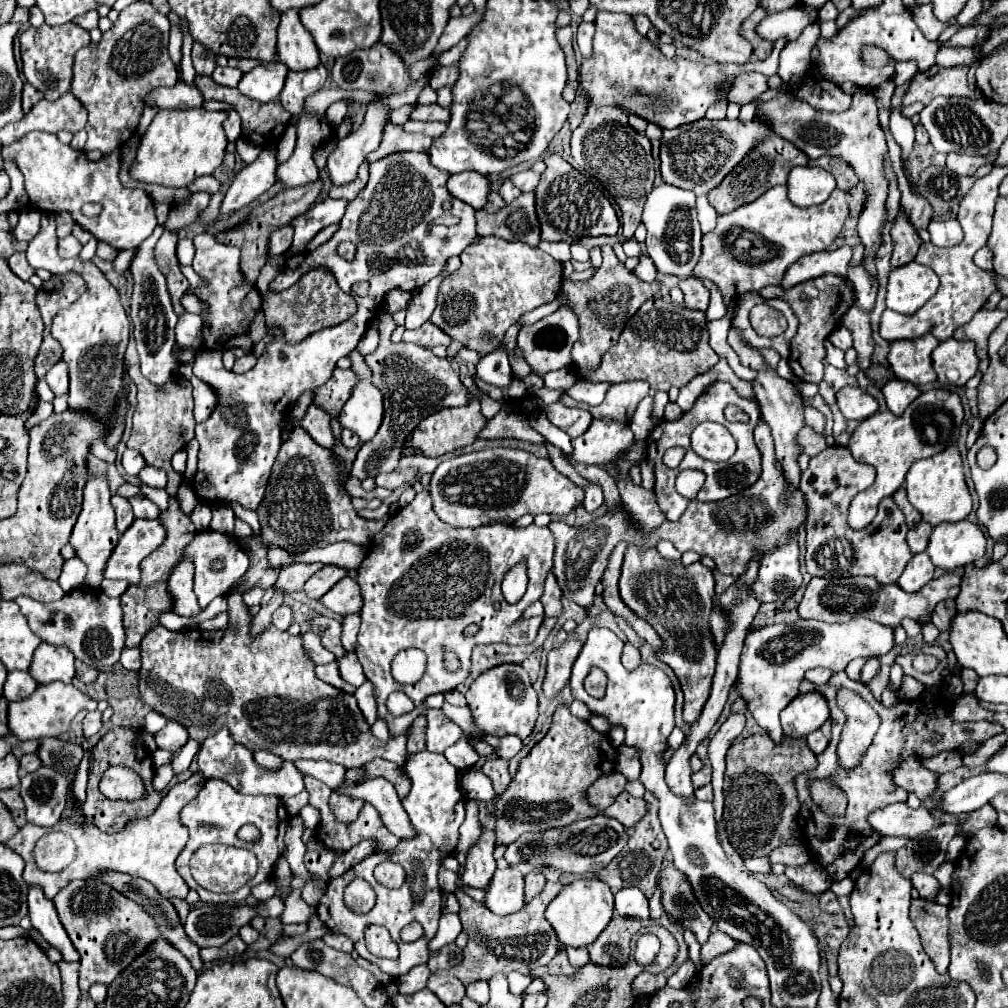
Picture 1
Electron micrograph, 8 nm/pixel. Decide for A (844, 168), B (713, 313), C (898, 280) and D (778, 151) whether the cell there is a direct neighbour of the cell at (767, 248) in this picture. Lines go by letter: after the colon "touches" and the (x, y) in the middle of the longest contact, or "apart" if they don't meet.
A: touches (841, 189)
B: touches (716, 286)
C: apart
D: touches (752, 201)

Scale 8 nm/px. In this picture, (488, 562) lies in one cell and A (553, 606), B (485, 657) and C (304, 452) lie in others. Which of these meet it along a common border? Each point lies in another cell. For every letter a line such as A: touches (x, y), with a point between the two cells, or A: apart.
A: touches (543, 585)
B: touches (497, 643)
C: touches (377, 532)

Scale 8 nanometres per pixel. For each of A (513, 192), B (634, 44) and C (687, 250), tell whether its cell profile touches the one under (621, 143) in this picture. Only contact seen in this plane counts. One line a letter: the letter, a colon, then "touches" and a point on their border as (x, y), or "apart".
A: apart
B: touches (608, 105)
C: touches (644, 203)

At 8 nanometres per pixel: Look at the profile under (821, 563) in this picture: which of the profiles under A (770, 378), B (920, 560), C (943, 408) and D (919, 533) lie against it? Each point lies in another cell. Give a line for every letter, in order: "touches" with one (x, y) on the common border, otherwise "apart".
A: touches (799, 477)
B: touches (904, 568)
C: touches (862, 491)
D: touches (907, 542)

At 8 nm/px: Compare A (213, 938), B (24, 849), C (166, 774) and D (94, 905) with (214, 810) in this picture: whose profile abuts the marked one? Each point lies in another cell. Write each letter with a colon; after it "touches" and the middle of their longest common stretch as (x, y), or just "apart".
A: touches (220, 903)
B: touches (187, 836)
C: apart
D: apart

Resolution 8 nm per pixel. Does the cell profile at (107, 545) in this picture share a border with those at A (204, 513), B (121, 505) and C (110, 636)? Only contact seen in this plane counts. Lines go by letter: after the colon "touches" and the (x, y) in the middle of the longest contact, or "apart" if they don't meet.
A: apart
B: touches (115, 515)
C: touches (90, 587)

